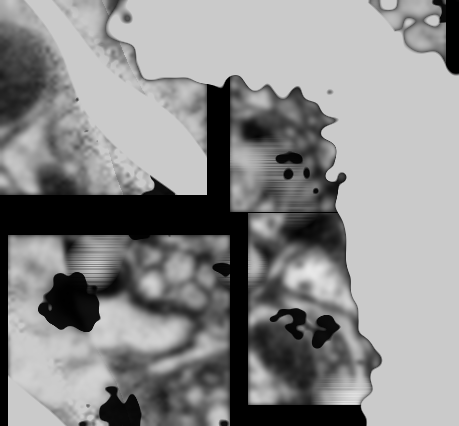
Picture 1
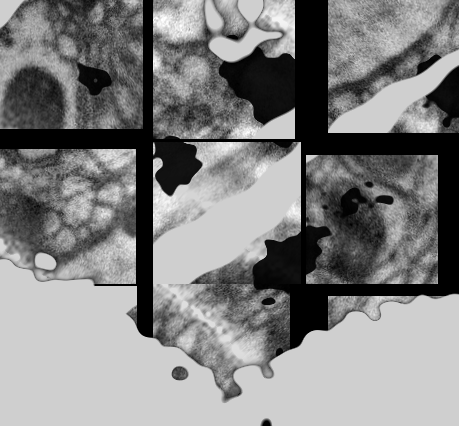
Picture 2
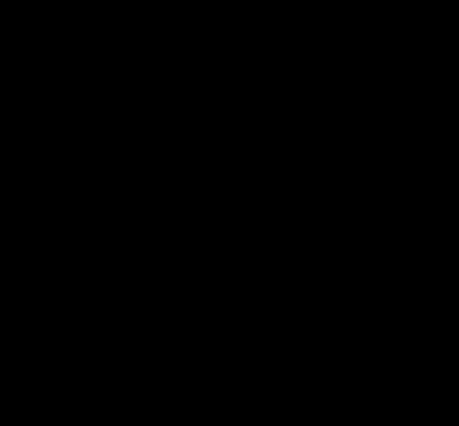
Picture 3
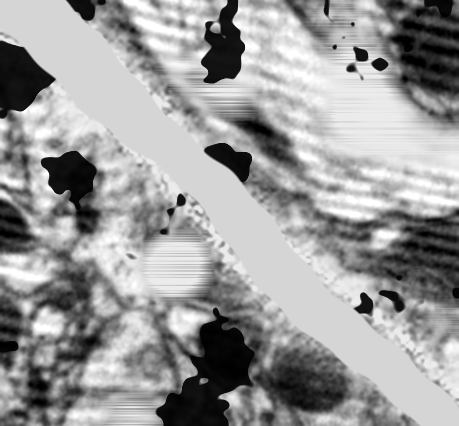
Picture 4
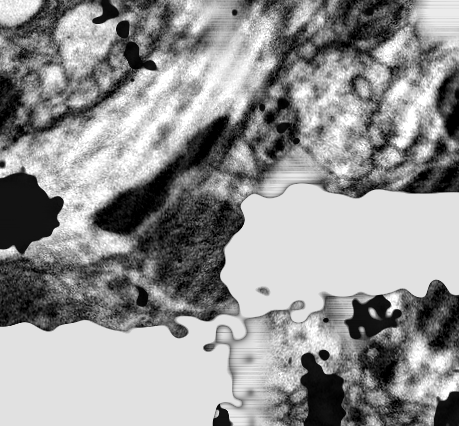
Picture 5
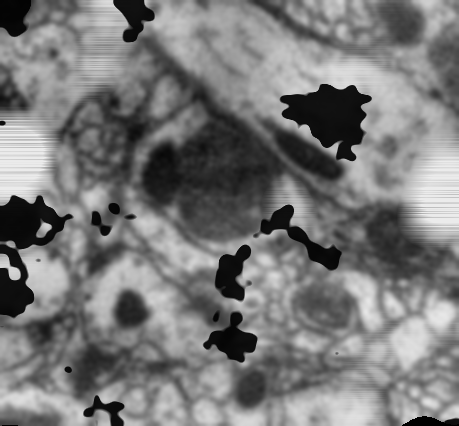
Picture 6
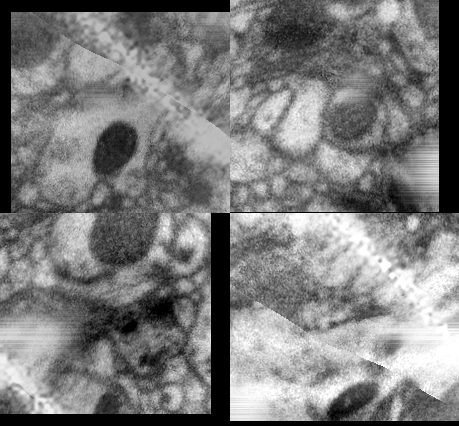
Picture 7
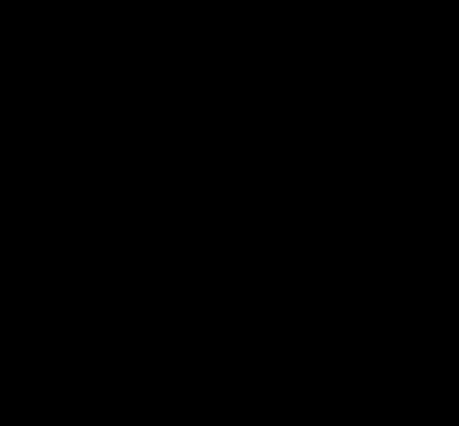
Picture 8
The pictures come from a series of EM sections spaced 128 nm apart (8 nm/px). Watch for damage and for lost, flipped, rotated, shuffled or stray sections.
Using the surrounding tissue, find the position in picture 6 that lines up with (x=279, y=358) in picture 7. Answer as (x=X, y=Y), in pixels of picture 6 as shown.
(x=406, y=130)

